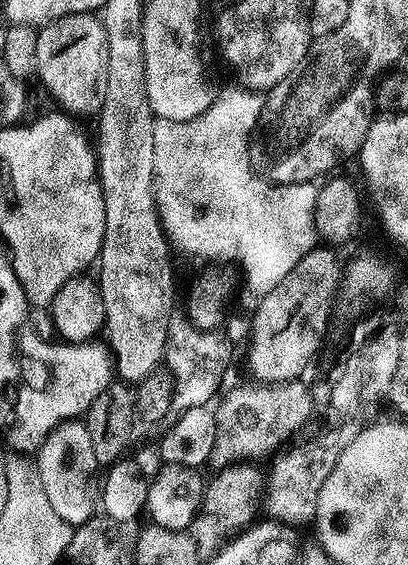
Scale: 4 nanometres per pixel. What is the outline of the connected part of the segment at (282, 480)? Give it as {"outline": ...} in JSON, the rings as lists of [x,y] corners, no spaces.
{"outline":[[[341,424],[333,427],[326,436],[317,436],[314,440],[307,441],[302,448],[290,447],[288,449],[290,452],[286,456],[278,455],[272,461],[273,469],[267,472],[267,483],[263,489],[263,512],[265,510],[269,515],[266,517],[282,526],[312,525],[317,515],[319,490],[323,490],[323,482],[327,482],[327,474],[335,470],[335,462],[339,462],[341,451],[351,446],[358,431],[358,425]]]}

